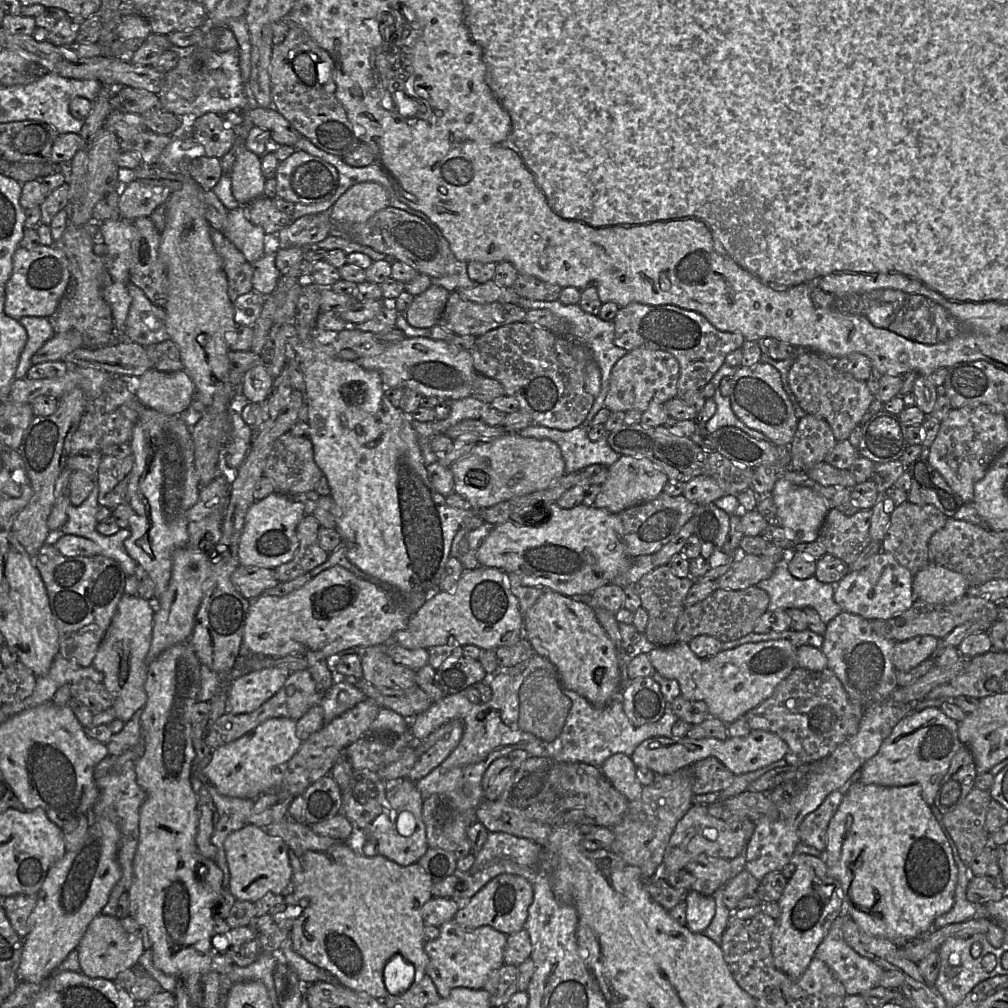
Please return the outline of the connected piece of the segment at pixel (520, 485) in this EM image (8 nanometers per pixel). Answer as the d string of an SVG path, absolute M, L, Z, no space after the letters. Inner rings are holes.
M509 432L489 442L477 443L467 455L454 462L450 469L454 477L454 493L465 498L472 508L486 509L546 489L553 481L565 475L565 461L555 442Z

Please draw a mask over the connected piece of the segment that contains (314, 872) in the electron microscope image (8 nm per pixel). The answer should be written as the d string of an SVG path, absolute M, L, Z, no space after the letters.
M346 841L338 842L325 851L306 851L301 857L302 882L293 892L303 912L290 931L294 950L312 964L326 970L341 985L385 1000L390 992L384 968L392 957L402 955L415 967L415 982L419 981L429 963L425 952L425 924L422 908L432 899L433 879L419 863L401 866L384 857L367 857L355 852Z

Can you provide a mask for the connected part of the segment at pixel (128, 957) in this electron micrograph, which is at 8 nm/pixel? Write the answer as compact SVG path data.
M99 913L89 924L77 947L82 973L90 978L115 980L119 973L138 965L145 951L143 940L128 933L118 916Z

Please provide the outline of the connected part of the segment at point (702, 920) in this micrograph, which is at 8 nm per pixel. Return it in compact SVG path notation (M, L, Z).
M689 890L685 903L687 905L686 926L694 933L703 933L715 915L716 902L714 898L712 895Z

